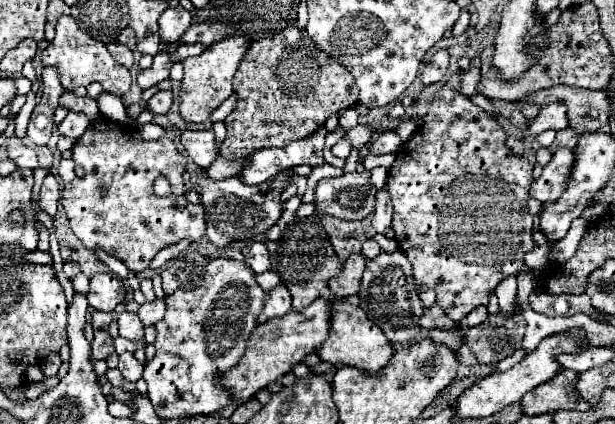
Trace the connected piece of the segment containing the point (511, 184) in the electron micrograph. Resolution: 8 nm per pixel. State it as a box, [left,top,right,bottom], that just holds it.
[387,74,535,322]

